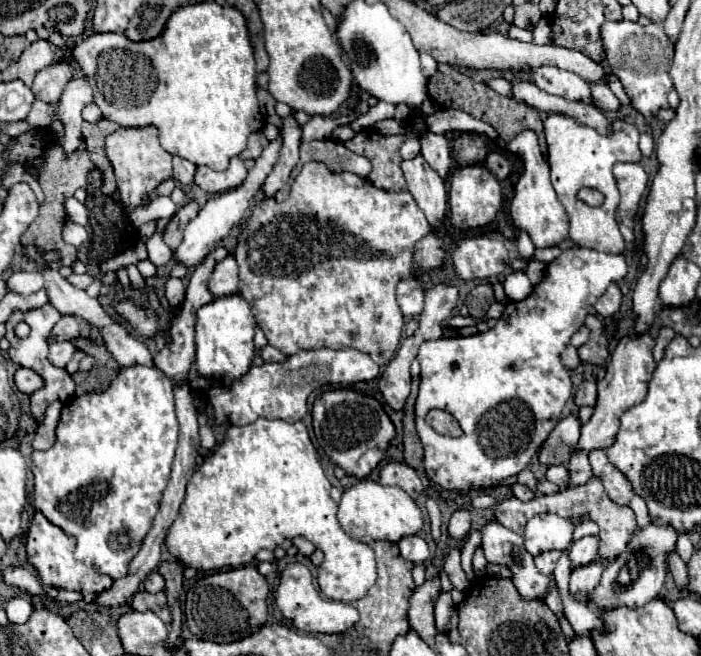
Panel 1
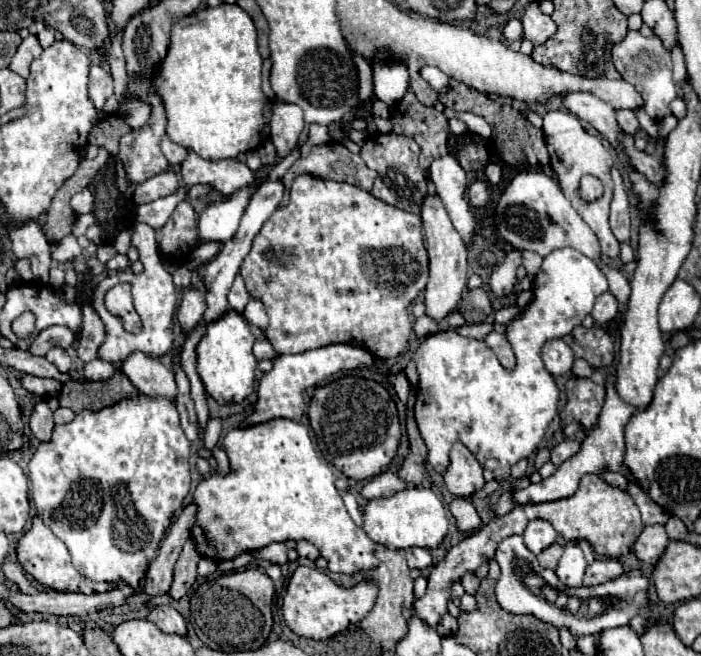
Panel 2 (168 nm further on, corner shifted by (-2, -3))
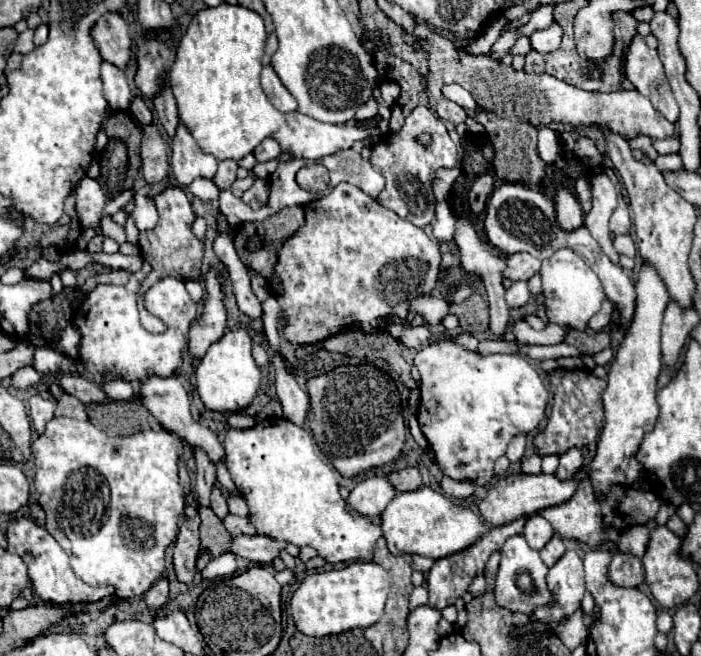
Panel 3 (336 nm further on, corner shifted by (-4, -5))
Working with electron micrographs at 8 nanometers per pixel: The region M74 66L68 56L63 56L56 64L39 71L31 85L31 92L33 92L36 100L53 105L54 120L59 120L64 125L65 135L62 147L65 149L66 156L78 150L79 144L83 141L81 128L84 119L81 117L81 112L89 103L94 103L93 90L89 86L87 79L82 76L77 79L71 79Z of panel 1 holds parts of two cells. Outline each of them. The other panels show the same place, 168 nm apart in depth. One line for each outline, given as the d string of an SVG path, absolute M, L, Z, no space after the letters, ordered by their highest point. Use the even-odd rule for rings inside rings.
M63 56L56 64L39 71L31 85L36 100L50 105L57 103L66 84L72 80L74 66L68 56Z
M81 76L68 81L60 99L53 105L54 120L59 120L64 125L62 147L66 156L78 150L79 144L83 141L81 128L84 119L81 112L89 103L94 103L93 90L87 79Z

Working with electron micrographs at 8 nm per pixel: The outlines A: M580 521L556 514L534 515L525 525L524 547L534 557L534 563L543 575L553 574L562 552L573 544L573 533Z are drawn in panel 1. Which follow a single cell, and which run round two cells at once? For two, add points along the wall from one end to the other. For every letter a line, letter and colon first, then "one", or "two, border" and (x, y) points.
A: two, border (562, 551), (555, 549), (546, 550), (534, 557)

